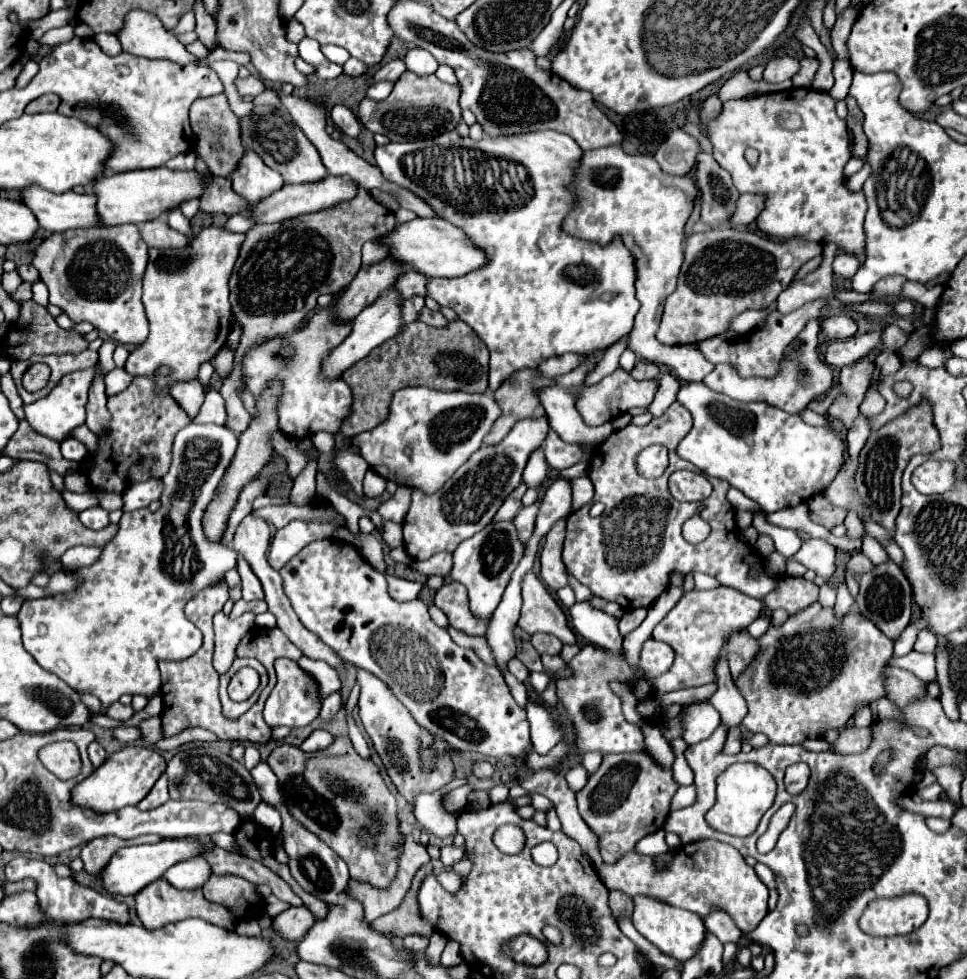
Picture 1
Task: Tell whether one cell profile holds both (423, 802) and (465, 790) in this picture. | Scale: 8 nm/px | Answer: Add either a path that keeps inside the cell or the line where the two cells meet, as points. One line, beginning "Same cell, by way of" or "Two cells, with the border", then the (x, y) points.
Two cells, with the border (457, 814), (449, 813), (448, 811), (446, 811), (446, 809), (442, 805), (442, 798), (444, 795), (452, 791), (453, 789), (468, 784)

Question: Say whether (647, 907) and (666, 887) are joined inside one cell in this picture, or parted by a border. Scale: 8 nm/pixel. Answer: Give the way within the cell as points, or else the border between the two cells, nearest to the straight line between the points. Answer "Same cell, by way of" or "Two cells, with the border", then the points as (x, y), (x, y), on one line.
Two cells, with the border (631, 898), (637, 894), (647, 895), (648, 897), (660, 899), (660, 901), (664, 901), (668, 905), (680, 906), (682, 909), (696, 914)

